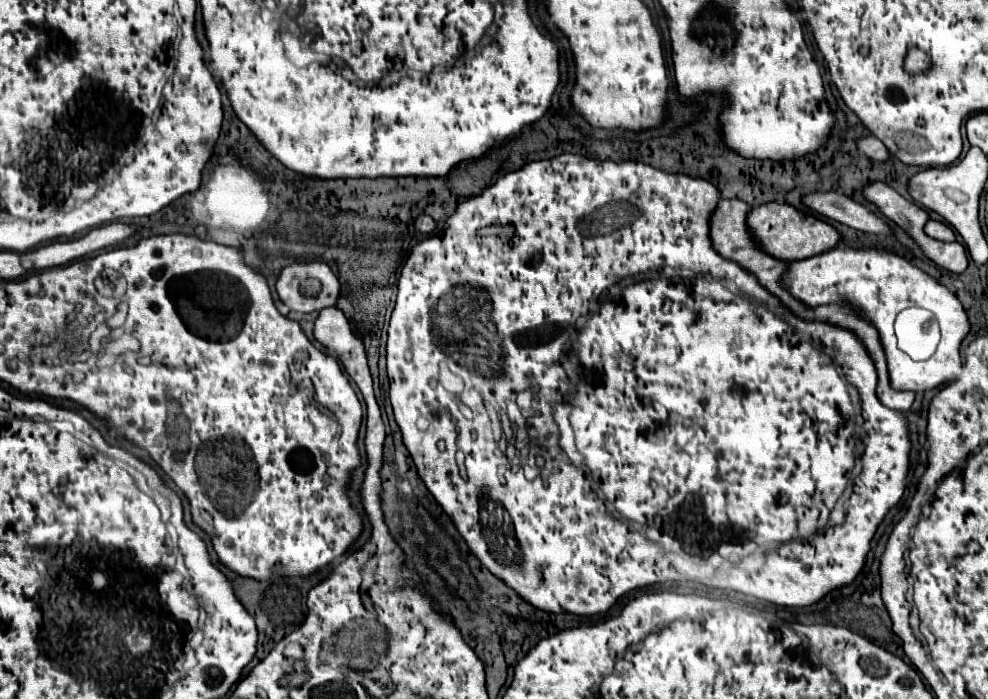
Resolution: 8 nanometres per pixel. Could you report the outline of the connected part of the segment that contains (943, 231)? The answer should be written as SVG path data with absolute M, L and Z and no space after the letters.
M929 219L925 229L923 229L929 237L933 239L939 239L939 241L955 241L955 233L951 231L951 227L947 227L945 223L939 223L939 221L933 221Z

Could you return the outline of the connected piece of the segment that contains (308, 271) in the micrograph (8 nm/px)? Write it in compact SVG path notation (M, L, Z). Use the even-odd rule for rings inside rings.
M313 261L287 265L275 283L275 291L291 311L313 313L335 305L341 285L329 265Z

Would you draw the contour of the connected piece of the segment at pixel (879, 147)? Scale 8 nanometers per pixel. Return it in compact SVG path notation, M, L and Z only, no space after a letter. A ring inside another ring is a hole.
M873 135L859 137L855 143L857 143L857 147L859 147L861 153L865 153L867 157L871 157L871 159L875 159L875 161L885 161L885 159L889 157L887 147L885 147L877 137L873 137Z

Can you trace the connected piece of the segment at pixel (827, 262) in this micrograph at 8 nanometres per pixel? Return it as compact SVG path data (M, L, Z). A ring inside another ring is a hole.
M837 247L827 253L813 255L801 261L789 261L787 265L789 267L781 277L781 285L789 291L791 297L801 301L805 307L815 309L821 305L839 305L843 301L849 301L851 305L859 307L859 315L865 321L869 321L879 333L887 357L889 381L893 389L923 393L943 383L949 383L961 375L963 363L961 363L959 347L963 337L969 333L967 313L959 303L959 299L955 297L955 293L939 285L921 269L907 263L903 257L877 249L855 251L847 247ZM907 307L921 307L931 311L933 319L941 327L939 347L933 353L933 357L927 361L913 361L909 355L897 349L893 321L897 313Z

